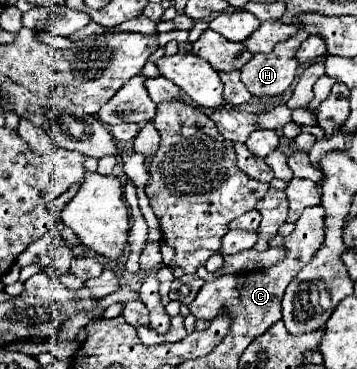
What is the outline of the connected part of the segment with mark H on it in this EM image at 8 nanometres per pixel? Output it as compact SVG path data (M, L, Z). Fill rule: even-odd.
M303 26L293 38L277 44L269 54L253 54L253 58L241 68L241 82L255 98L275 98L283 94L297 72L295 50L301 40L317 34L311 26Z

